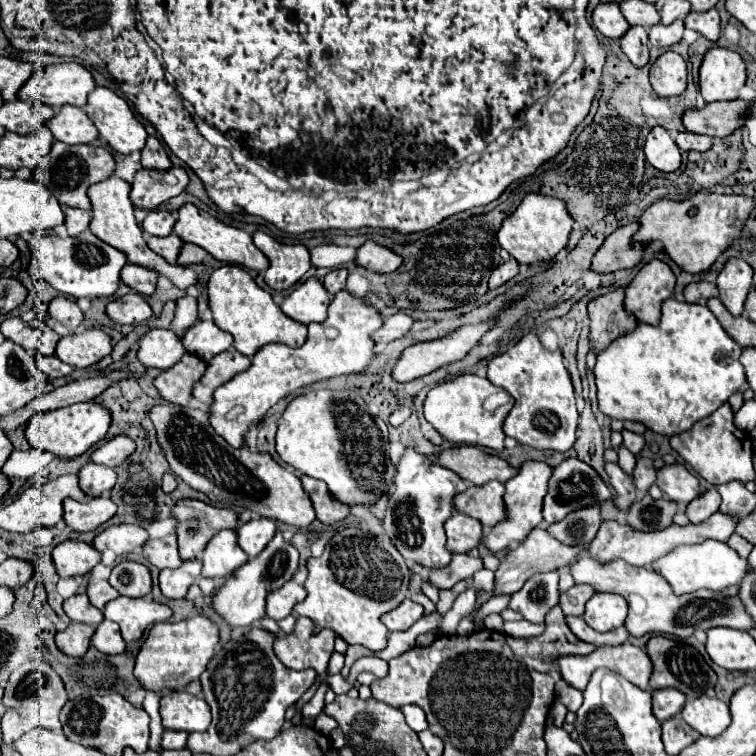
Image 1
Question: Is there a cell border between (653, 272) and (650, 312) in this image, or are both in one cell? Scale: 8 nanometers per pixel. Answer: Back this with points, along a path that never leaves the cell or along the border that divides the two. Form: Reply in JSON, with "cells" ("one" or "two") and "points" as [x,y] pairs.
{"cells":"one","points":[[645,291]]}

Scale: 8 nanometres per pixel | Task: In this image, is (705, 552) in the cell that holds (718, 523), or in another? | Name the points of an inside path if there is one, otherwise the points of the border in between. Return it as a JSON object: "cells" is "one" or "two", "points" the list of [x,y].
{"cells":"two","points":[[650,567],[652,561],[667,555],[672,549],[680,545],[697,545],[705,543],[710,539],[726,542]]}

